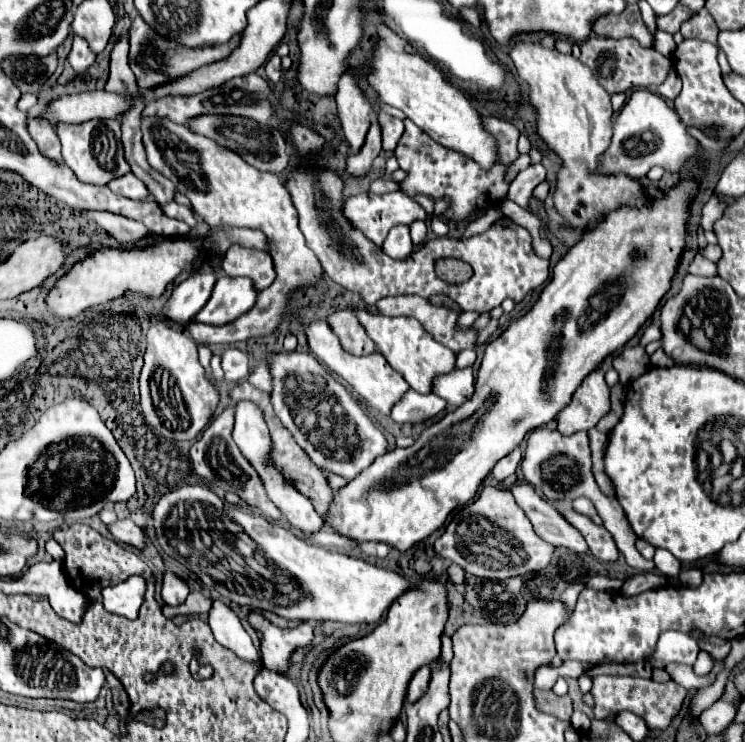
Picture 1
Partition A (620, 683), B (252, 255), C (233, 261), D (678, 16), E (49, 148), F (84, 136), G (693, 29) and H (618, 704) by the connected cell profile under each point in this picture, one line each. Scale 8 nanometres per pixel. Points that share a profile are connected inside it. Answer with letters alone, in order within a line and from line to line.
A H
B C
D
E
F
G

